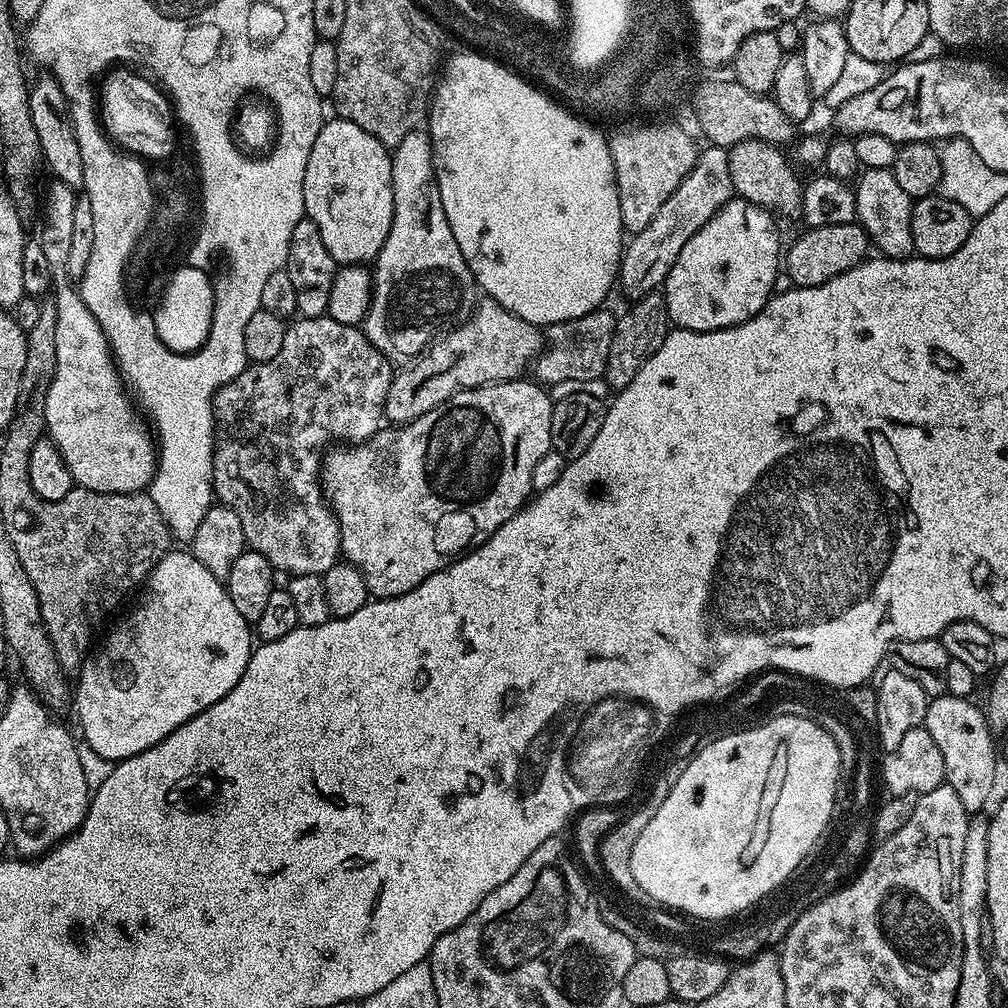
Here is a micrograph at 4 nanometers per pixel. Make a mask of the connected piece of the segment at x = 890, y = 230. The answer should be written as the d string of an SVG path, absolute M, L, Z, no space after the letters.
M864 168L854 184L856 194L856 220L874 245L877 253L890 260L907 260L915 253L914 234L910 234L910 218L912 217L913 197L898 186L898 178L894 178L891 168Z

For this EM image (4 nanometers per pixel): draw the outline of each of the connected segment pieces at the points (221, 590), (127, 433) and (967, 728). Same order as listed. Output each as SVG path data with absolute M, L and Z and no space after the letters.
M168 551L153 566L152 571L148 573L146 587L143 589L143 592L145 591L144 597L137 602L136 609L133 612L126 613L109 630L108 637L104 640L104 645L100 649L97 647L78 669L80 681L77 684L75 681L74 684L74 708L76 704L76 716L80 719L80 728L84 731L85 742L92 747L94 755L101 756L104 760L119 762L130 758L134 754L138 754L142 750L146 750L150 746L162 742L171 732L178 730L178 726L182 726L202 710L214 706L214 702L218 702L223 696L230 694L230 690L234 690L238 678L242 678L242 674L252 657L254 651L254 643L252 644L252 640L254 641L253 629L250 627L250 621L242 618L242 614L238 614L234 602L230 602L230 594L228 593L225 581L214 578L214 574L210 574L210 570L206 570L206 566L202 566L202 562L198 562L198 558L194 558L191 551L176 551Z
M64 284L59 288L60 285L54 292L56 302L56 353L58 354L58 366L54 370L52 385L48 387L48 396L44 400L44 423L47 431L50 433L51 439L54 441L56 447L64 455L64 460L68 463L68 468L72 472L72 479L79 487L89 488L95 492L143 492L151 485L152 476L156 473L158 448L154 443L153 433L145 421L144 425L136 417L137 409L134 407L130 396L130 401L128 401L128 396L124 393L125 385L122 383L122 376L118 371L117 361L114 359L114 353L109 345L108 335L104 333L104 329L100 327L100 323L96 321L91 310L84 305L84 299L81 298L79 291L75 287L72 289L70 285Z
M947 694L929 699L922 726L930 738L934 738L938 750L942 750L945 781L952 787L954 794L958 794L964 809L969 814L976 814L996 788L998 744L989 729L985 713L979 707L976 709L972 703L971 699L963 700Z

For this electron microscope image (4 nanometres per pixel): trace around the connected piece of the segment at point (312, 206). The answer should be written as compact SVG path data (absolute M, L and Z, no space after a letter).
M339 118L325 119L323 126L318 130L318 138L314 138L314 146L310 146L310 158L306 158L302 198L305 217L312 220L314 226L318 226L318 234L322 234L322 242L326 250L330 250L337 265L364 266L375 261L390 234L394 218L392 157L389 149L385 148L382 142L378 142L374 134L366 134L362 126L354 126L354 122Z

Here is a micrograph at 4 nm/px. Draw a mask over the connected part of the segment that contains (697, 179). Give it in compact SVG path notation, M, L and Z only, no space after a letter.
M708 146L705 149L705 152L703 149L697 155L696 164L692 167L688 177L678 186L678 190L674 190L674 194L670 194L670 198L666 198L666 202L662 202L658 214L654 214L654 219L650 221L650 226L646 226L646 230L635 233L627 241L620 257L618 288L621 288L629 296L629 301L641 300L643 296L657 291L670 274L674 262L678 262L678 254L682 254L682 246L686 246L686 242L690 242L690 238L694 238L694 234L698 234L698 230L702 230L702 226L706 226L706 222L710 222L710 218L714 218L714 214L718 210L722 210L722 206L726 206L728 200L733 199L734 193L727 151L715 146Z

